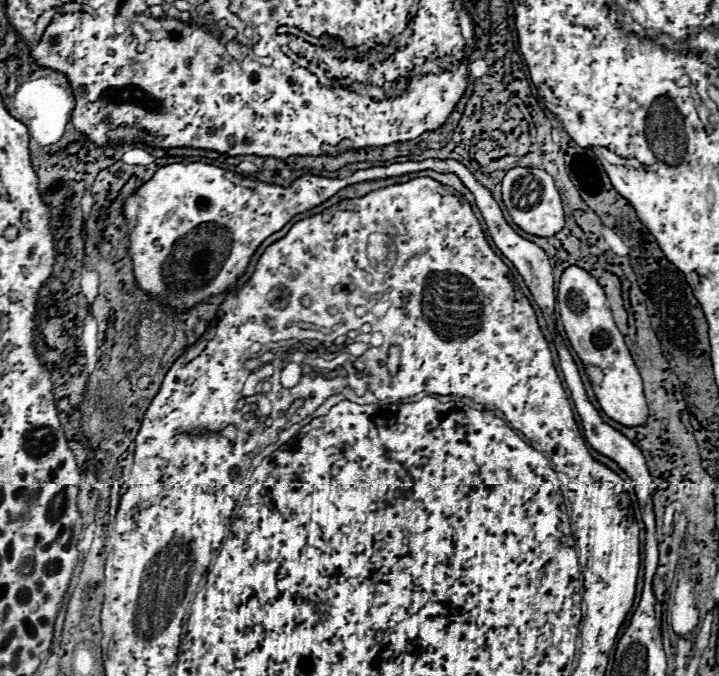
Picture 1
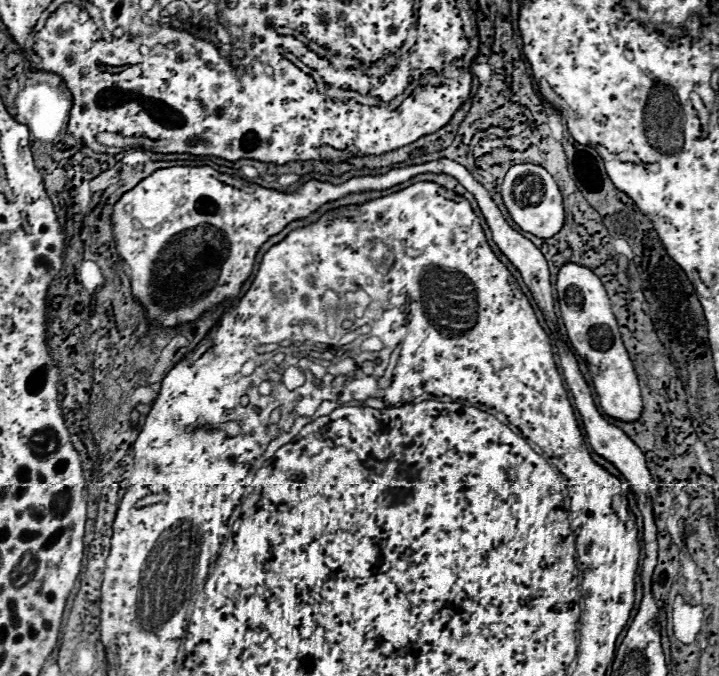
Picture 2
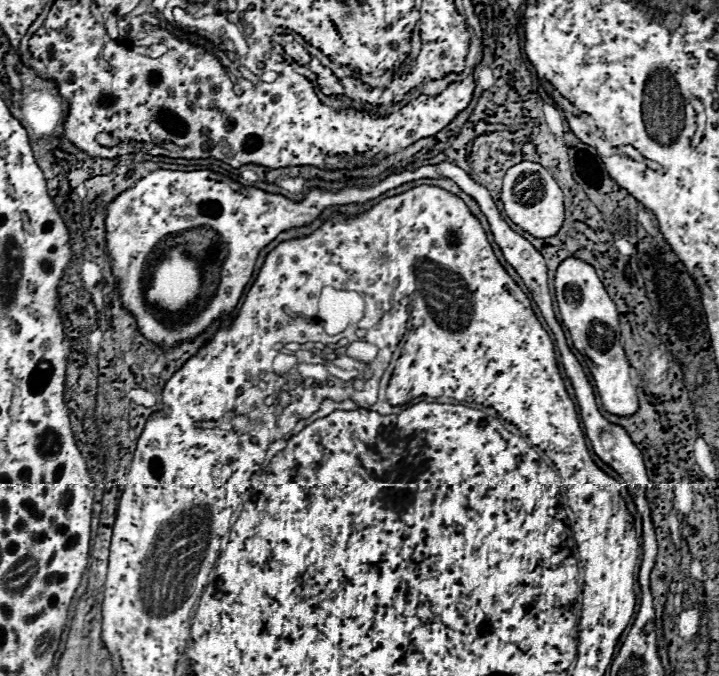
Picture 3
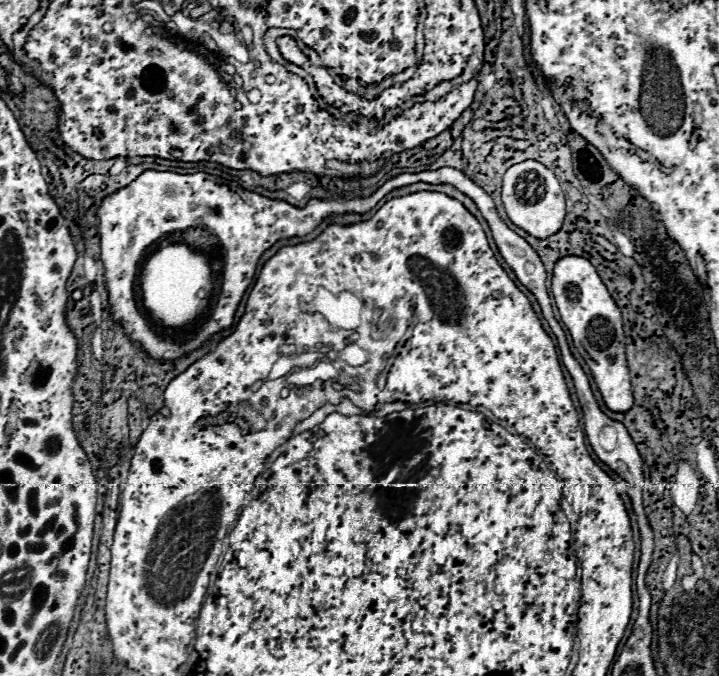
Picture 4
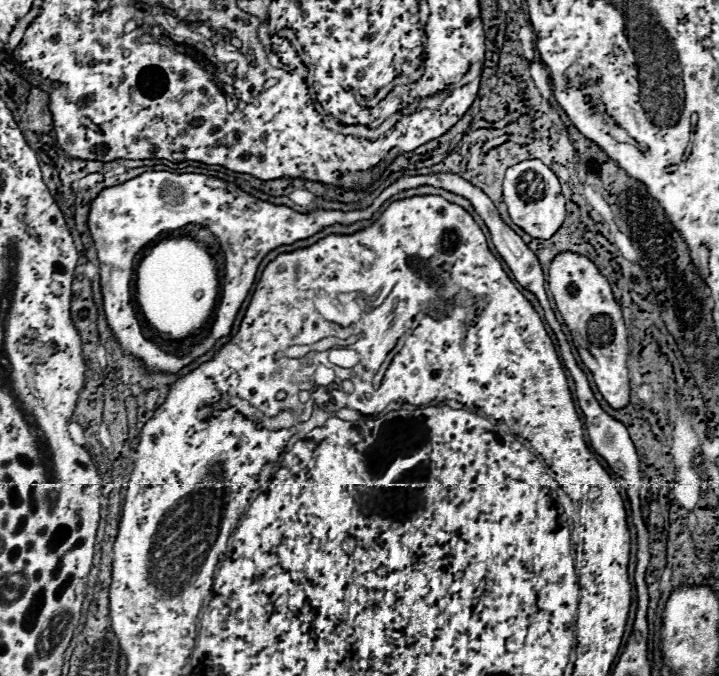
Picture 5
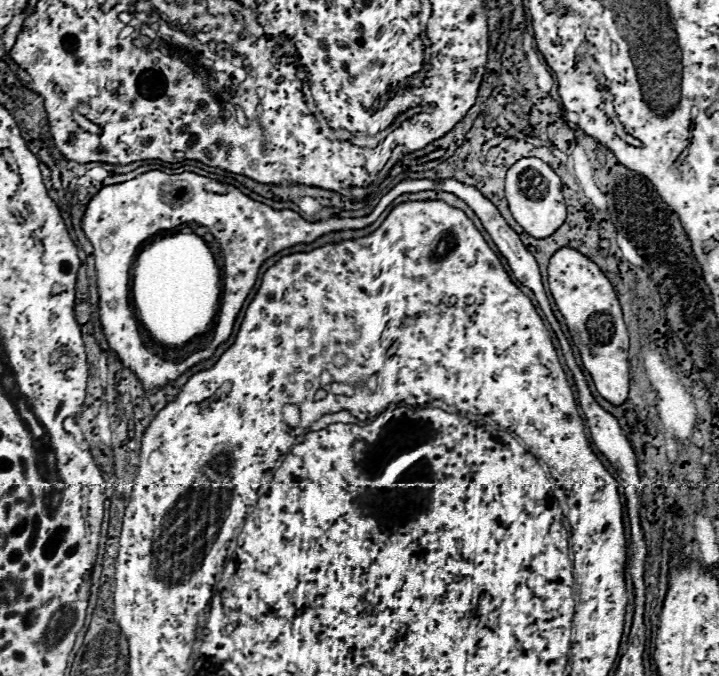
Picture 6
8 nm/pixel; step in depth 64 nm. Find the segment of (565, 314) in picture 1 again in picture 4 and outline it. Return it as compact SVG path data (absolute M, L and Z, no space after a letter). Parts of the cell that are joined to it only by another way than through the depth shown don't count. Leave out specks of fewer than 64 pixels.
M564 256L554 266L552 276L552 294L560 310L562 322L566 324L574 346L584 356L586 364L592 370L594 382L604 398L604 404L612 412L628 412L634 406L632 384L626 366L624 354L624 332L622 332L622 314L608 294L604 282L600 280L596 268L580 256Z

